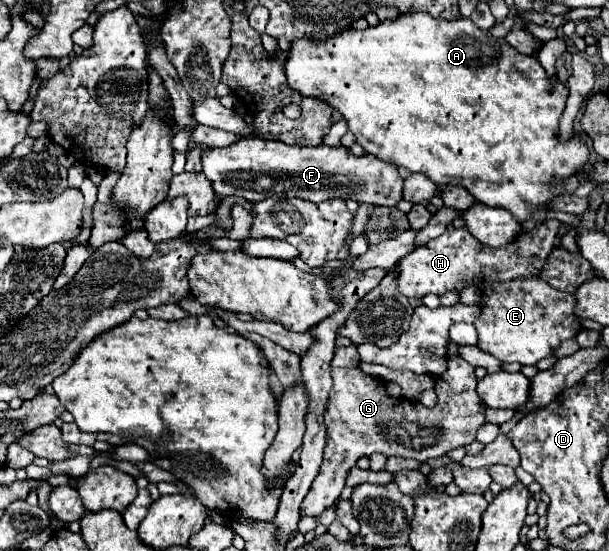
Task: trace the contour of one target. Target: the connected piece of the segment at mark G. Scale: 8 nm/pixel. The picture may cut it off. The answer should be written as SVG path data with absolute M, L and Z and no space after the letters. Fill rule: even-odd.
M459 356L449 358L447 372L436 379L435 408L425 408L423 404L409 402L405 398L391 398L385 392L385 384L381 380L363 374L359 368L331 368L331 376L333 388L325 408L325 458L321 472L313 480L313 486L301 504L301 516L317 516L339 498L347 474L355 466L357 458L381 452L385 456L403 456L427 462L429 458L437 458L445 452L473 442L477 428L485 424L485 408L481 406L481 400L475 392L475 368ZM411 406L417 412L417 418L407 416ZM413 422L421 426L401 426Z

